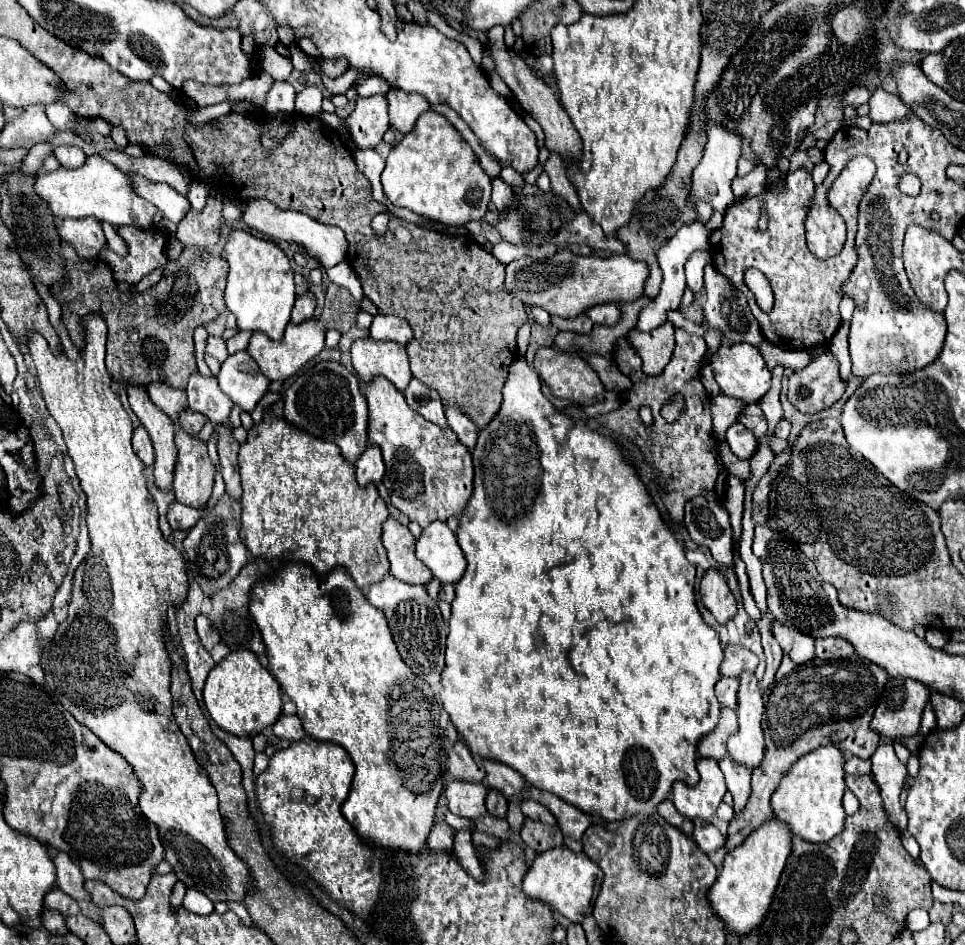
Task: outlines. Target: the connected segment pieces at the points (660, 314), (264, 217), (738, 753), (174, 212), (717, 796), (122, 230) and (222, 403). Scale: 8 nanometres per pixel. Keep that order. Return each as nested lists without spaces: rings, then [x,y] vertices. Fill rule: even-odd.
[[[692,222],[692,224],[684,224],[670,240],[666,240],[658,250],[656,250],[656,260],[658,260],[658,266],[662,270],[662,286],[660,286],[660,294],[654,298],[654,302],[650,304],[650,308],[644,312],[640,312],[638,316],[638,324],[636,328],[640,332],[650,332],[654,330],[656,326],[664,324],[666,322],[666,312],[668,310],[678,310],[680,306],[680,300],[682,300],[682,294],[684,294],[684,288],[686,288],[686,278],[684,278],[684,262],[688,260],[688,256],[694,252],[694,250],[708,250],[710,242],[708,242],[708,230],[700,224],[700,222]]]
[[[256,200],[256,202],[248,202],[248,208],[244,210],[244,222],[258,230],[260,234],[266,234],[278,242],[290,242],[290,244],[300,244],[306,254],[310,258],[314,258],[320,266],[324,268],[332,268],[336,264],[340,264],[344,258],[346,258],[346,248],[348,248],[348,242],[344,238],[344,232],[336,226],[324,226],[316,220],[312,220],[310,216],[306,214],[300,214],[300,212],[286,212],[286,210],[280,210],[276,206],[272,206],[270,202],[264,202],[264,200]]]
[[[754,674],[740,676],[738,690],[738,732],[728,740],[728,754],[748,770],[754,770],[764,760],[764,732],[762,712],[764,702]]]
[[[130,174],[130,186],[140,198],[152,202],[162,212],[162,216],[174,224],[178,224],[190,210],[190,202],[168,184],[156,184],[142,178],[140,174]]]
[[[700,758],[696,768],[700,772],[700,782],[694,788],[676,782],[676,786],[672,786],[672,802],[684,818],[702,818],[706,822],[712,822],[712,818],[716,816],[716,808],[726,794],[724,774],[720,772],[718,762],[708,758]]]
[[[120,226],[116,232],[126,242],[128,252],[120,256],[106,246],[98,254],[98,258],[110,266],[116,282],[136,286],[142,276],[154,272],[156,268],[166,268],[168,264],[168,258],[164,254],[168,242],[166,234],[150,228],[142,230],[136,226]]]
[[[192,374],[188,388],[188,408],[194,412],[204,414],[208,420],[214,424],[228,422],[230,410],[232,410],[232,400],[218,388],[216,378],[204,378],[200,374]]]

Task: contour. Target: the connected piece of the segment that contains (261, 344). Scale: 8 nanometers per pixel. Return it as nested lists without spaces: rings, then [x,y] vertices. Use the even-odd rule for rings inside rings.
[[[316,320],[304,322],[300,326],[288,324],[288,330],[284,334],[286,334],[284,342],[272,342],[270,338],[264,338],[264,334],[252,334],[250,344],[246,348],[246,352],[256,360],[256,364],[260,366],[262,374],[268,380],[282,380],[284,382],[288,378],[292,378],[308,360],[318,356],[318,352],[324,348],[324,326],[318,324]]]

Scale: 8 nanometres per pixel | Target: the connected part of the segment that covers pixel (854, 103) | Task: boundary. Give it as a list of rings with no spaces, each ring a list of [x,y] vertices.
[[[856,86],[852,88],[848,94],[844,94],[840,98],[842,106],[852,106],[852,108],[858,108],[862,104],[866,104],[870,100],[870,90],[868,88],[862,88],[862,86]]]

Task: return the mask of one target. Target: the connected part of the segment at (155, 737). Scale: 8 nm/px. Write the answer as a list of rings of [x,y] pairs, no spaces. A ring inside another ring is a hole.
[[[88,316],[84,326],[88,344],[82,350],[78,362],[70,362],[66,356],[56,358],[40,334],[30,334],[28,342],[48,412],[62,428],[68,456],[74,462],[80,488],[86,494],[86,524],[92,544],[90,552],[74,572],[68,618],[60,622],[54,638],[42,648],[40,666],[46,674],[46,686],[52,688],[60,704],[80,724],[90,728],[106,746],[122,754],[134,768],[134,776],[142,786],[140,808],[144,816],[158,826],[166,860],[172,866],[176,878],[184,882],[186,888],[204,892],[212,902],[242,902],[250,882],[248,868],[228,848],[224,824],[218,812],[216,790],[210,784],[204,768],[196,762],[172,716],[170,662],[164,648],[162,630],[168,622],[168,608],[176,608],[188,592],[184,558],[180,550],[162,538],[156,504],[144,480],[144,464],[132,452],[130,438],[134,428],[118,396],[114,394],[112,380],[104,368],[106,324],[100,316]]]

